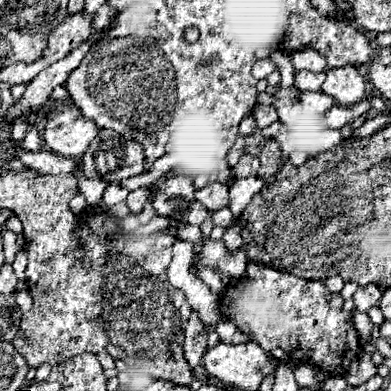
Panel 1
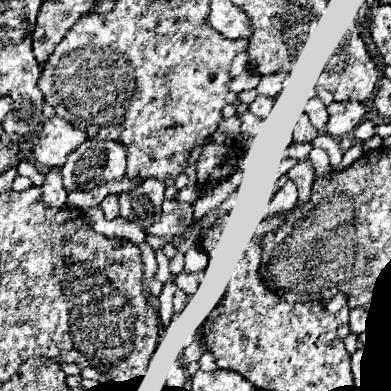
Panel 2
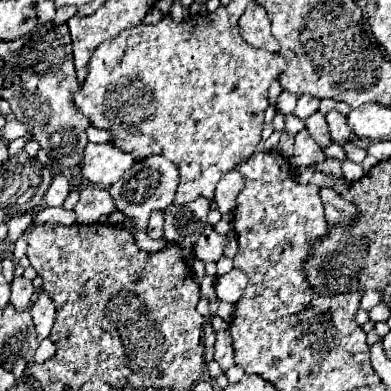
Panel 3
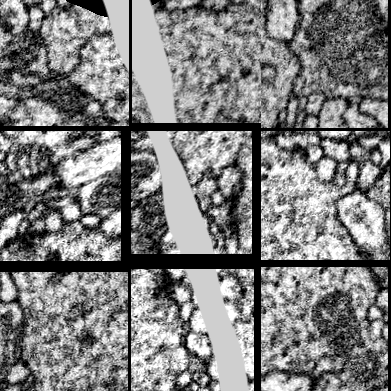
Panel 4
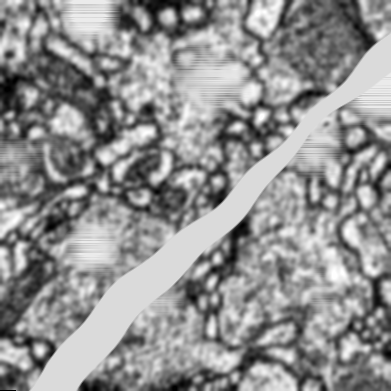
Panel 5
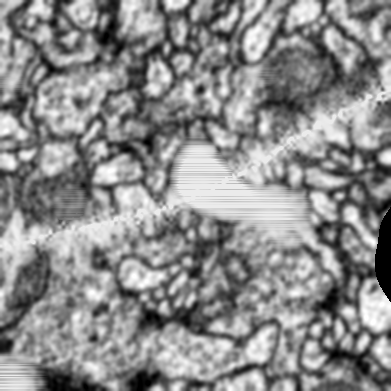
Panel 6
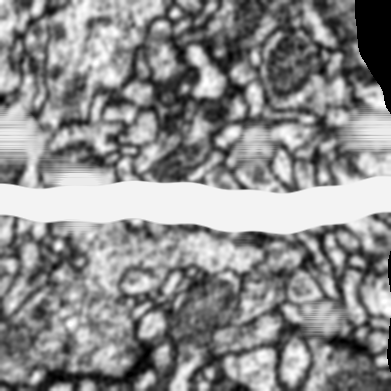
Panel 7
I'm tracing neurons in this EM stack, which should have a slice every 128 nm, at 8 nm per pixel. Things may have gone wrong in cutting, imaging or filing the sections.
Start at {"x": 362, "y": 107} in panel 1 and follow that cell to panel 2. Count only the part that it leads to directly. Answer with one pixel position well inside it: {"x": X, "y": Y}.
{"x": 365, "y": 131}

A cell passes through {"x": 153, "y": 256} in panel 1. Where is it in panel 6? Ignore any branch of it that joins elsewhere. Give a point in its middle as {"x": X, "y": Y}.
{"x": 86, "y": 333}

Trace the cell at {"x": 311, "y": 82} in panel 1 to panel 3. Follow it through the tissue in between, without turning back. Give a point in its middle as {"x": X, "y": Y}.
{"x": 339, "y": 128}

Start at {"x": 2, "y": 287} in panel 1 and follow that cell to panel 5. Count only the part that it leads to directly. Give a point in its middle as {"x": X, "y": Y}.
{"x": 4, "y": 251}

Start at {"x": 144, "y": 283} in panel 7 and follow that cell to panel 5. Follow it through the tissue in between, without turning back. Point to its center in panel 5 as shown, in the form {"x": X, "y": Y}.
{"x": 203, "y": 269}

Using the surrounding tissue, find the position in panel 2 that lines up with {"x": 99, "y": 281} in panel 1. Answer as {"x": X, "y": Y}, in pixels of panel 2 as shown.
{"x": 68, "y": 292}

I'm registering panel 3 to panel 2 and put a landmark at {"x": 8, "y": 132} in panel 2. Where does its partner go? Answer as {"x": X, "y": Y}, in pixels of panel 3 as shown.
{"x": 46, "y": 158}

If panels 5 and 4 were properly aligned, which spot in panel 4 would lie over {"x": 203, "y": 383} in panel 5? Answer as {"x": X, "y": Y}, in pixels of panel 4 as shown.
{"x": 181, "y": 389}

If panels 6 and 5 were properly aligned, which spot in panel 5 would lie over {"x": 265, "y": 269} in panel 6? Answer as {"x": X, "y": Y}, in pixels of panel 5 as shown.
{"x": 293, "y": 260}

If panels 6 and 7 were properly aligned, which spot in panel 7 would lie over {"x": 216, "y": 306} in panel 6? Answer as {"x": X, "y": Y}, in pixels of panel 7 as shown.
{"x": 220, "y": 294}

